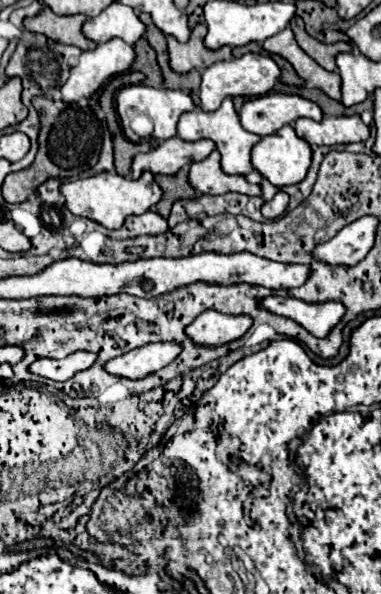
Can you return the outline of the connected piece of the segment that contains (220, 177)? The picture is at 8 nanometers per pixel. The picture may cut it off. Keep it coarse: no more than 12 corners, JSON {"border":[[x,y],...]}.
{"border":[[214,149],[190,165],[190,185],[206,195],[262,195],[244,175],[220,169]]}

